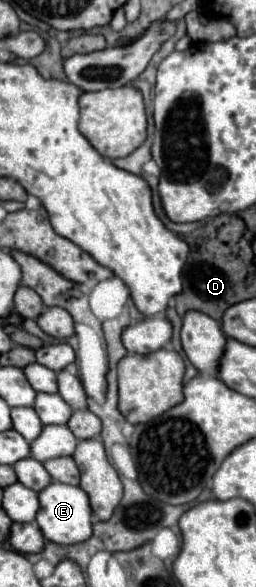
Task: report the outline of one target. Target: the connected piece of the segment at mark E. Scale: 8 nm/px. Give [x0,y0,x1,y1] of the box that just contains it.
[36,481,92,545]

